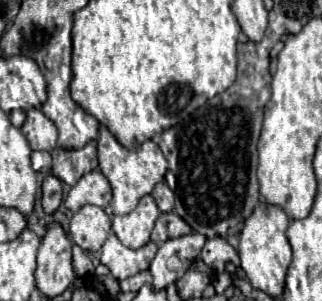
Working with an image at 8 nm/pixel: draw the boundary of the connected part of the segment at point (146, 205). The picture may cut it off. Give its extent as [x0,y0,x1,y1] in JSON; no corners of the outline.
[112,195,160,249]

